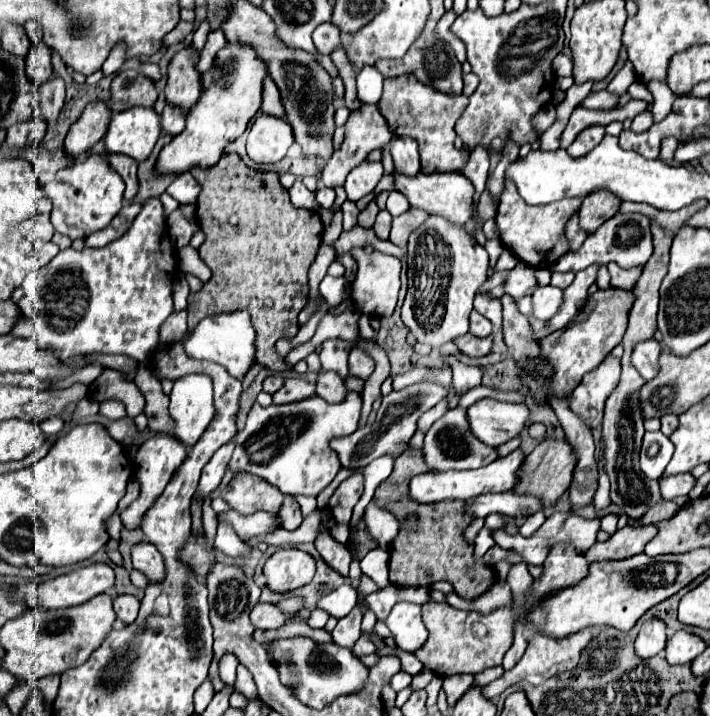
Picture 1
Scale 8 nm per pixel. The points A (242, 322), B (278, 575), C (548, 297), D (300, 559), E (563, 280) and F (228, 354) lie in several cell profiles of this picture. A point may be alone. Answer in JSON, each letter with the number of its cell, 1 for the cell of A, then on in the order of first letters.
{"A":1,"B":2,"C":3,"D":2,"E":4,"F":1}

